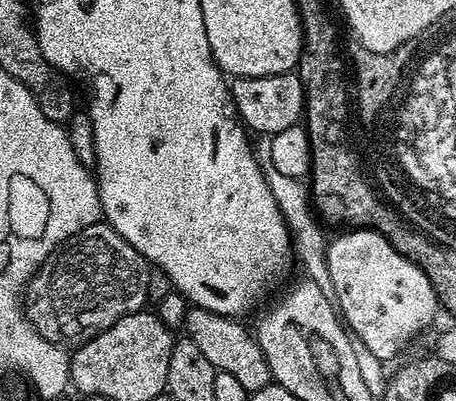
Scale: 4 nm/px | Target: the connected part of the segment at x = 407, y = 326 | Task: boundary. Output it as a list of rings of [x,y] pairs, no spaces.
[[[368,228],[345,230],[342,236],[332,237],[327,254],[327,270],[331,270],[331,282],[335,286],[336,307],[348,331],[363,340],[364,345],[381,361],[390,362],[428,326],[433,315],[439,312],[437,295],[423,270],[415,266],[387,238]]]

